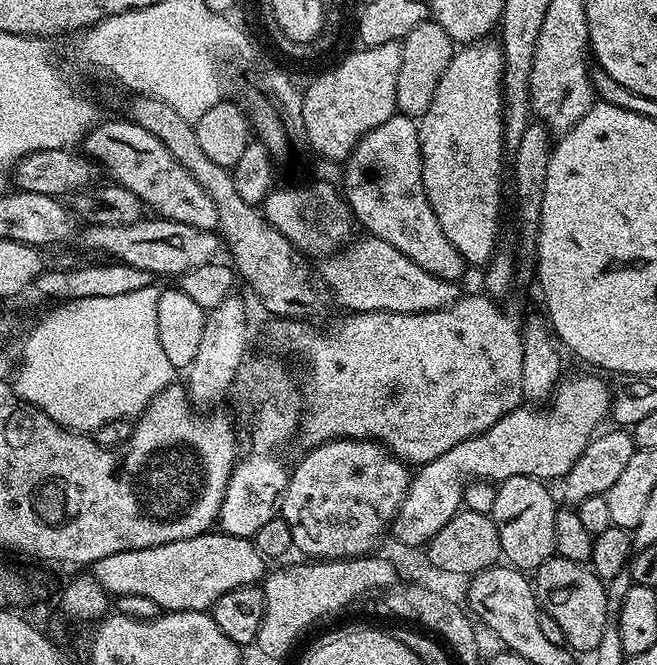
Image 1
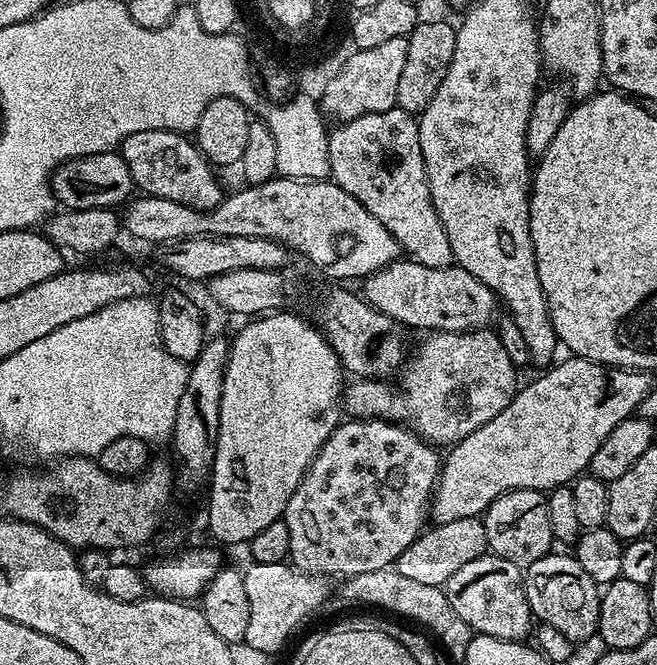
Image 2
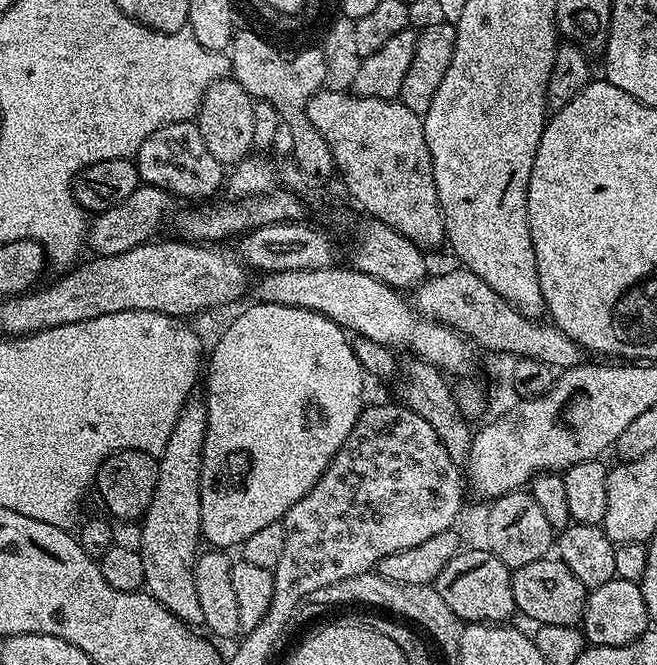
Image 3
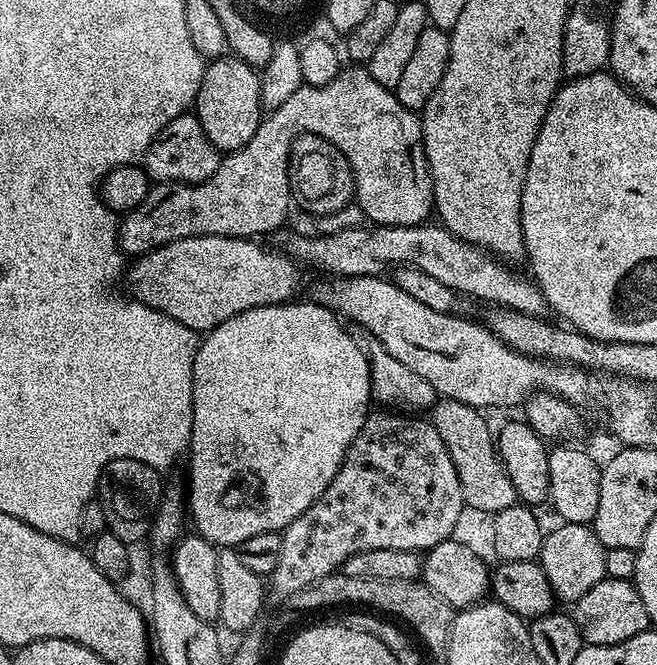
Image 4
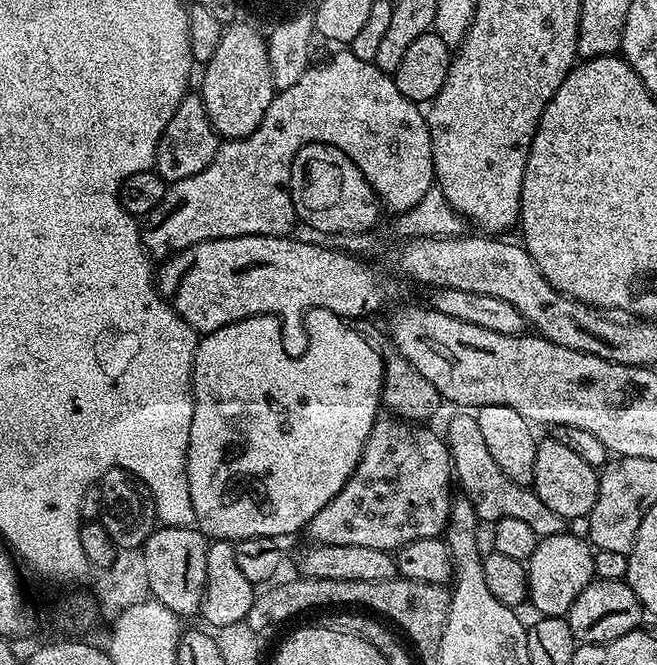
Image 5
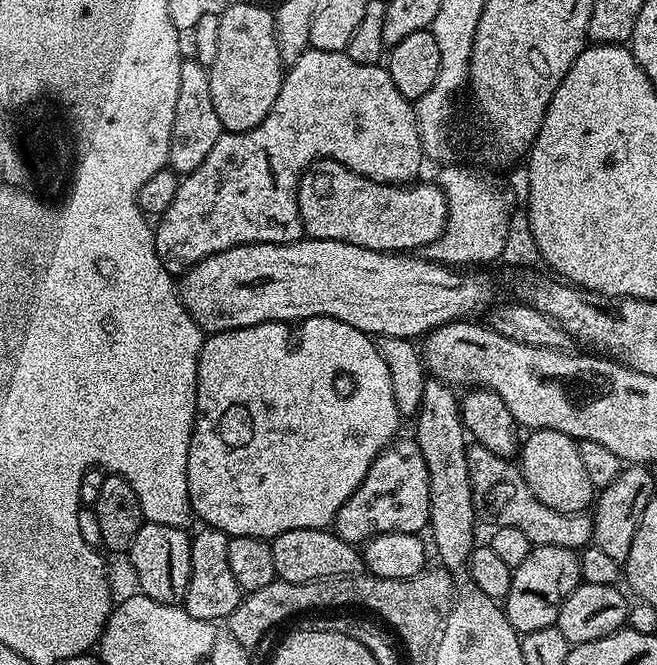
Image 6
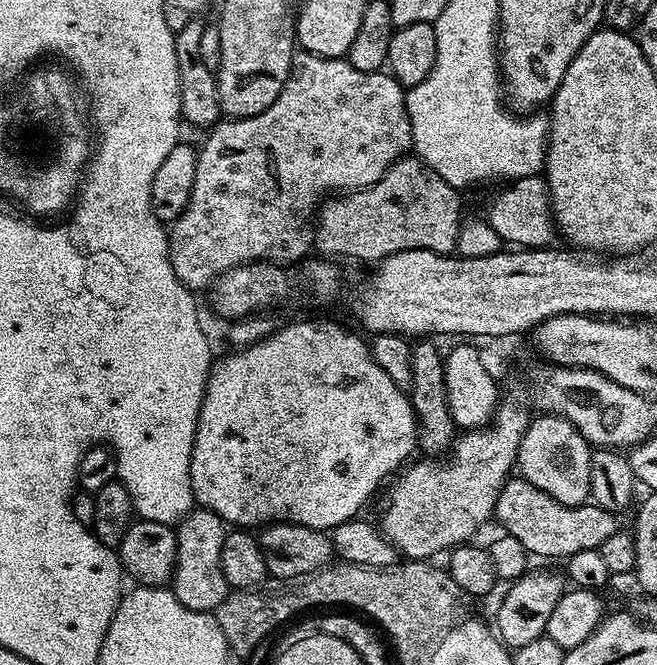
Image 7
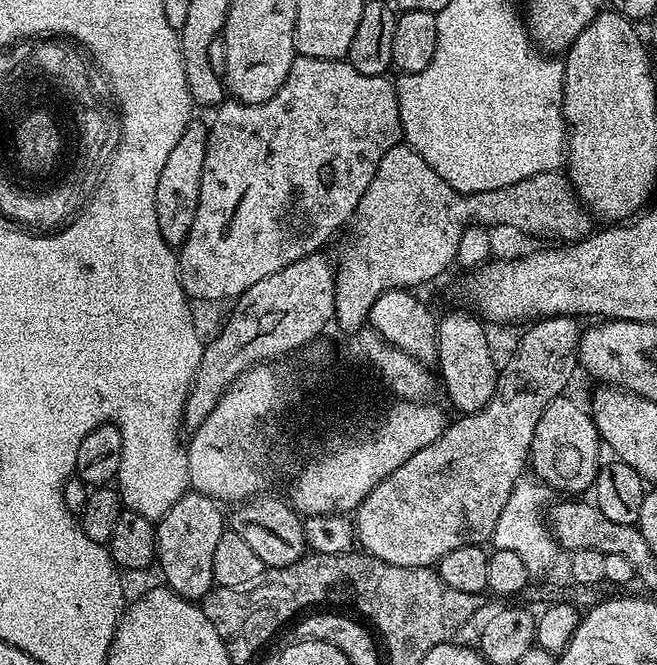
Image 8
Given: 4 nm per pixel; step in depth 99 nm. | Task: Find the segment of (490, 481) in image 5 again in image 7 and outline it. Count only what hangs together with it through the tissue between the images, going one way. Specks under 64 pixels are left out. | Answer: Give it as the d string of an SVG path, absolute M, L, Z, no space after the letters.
M510 478L504 483L503 490L498 494L494 520L495 523L498 522L504 527L501 529L507 535L518 538L518 542L522 542L522 546L526 546L526 550L533 557L549 556L552 560L561 559L560 561L578 554L578 550L600 548L602 542L606 542L611 536L615 536L618 531L617 517L613 513L607 512L605 508L601 508L599 504L589 502L578 506L566 506L562 502L554 502L554 498L550 498L550 494L538 490L538 486L526 482L523 478Z

